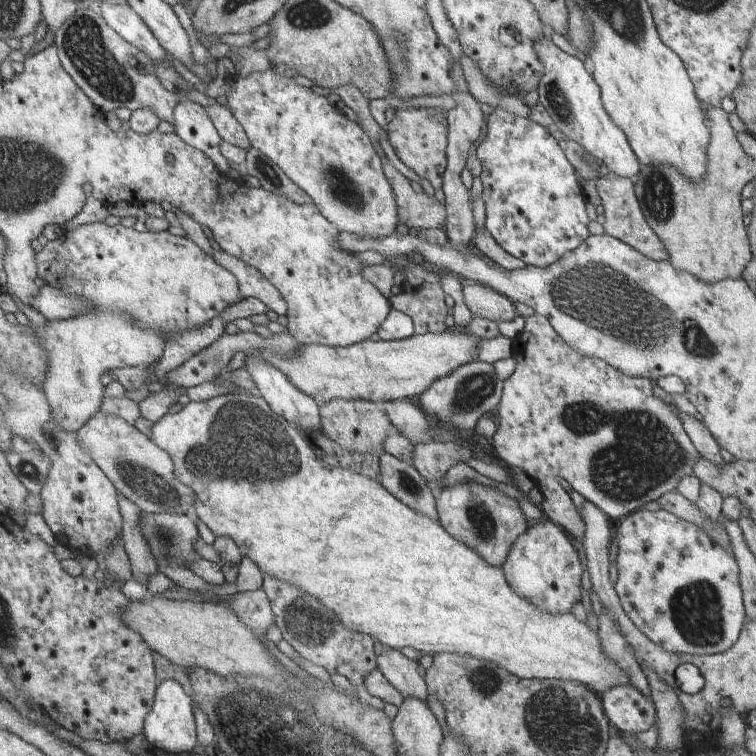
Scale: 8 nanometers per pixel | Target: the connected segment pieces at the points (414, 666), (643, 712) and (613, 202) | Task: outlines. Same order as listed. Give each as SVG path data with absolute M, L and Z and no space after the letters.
M385 647L382 654L377 655L377 668L386 677L386 680L390 682L392 686L402 696L403 702L406 702L408 698L418 698L424 702L426 708L430 708L428 704L427 686L425 680L418 674L419 662L406 657L400 650Z
M632 684L612 686L599 695L601 705L619 734L638 734L656 723L656 706Z
M606 174L602 178L596 179L596 190L601 200L601 206L604 209L605 222L602 224L604 232L632 246L646 256L646 258L655 261L668 261L666 248L660 242L660 239L650 228L646 217L642 214L640 204L635 195L635 183L630 178L618 178L616 174Z

